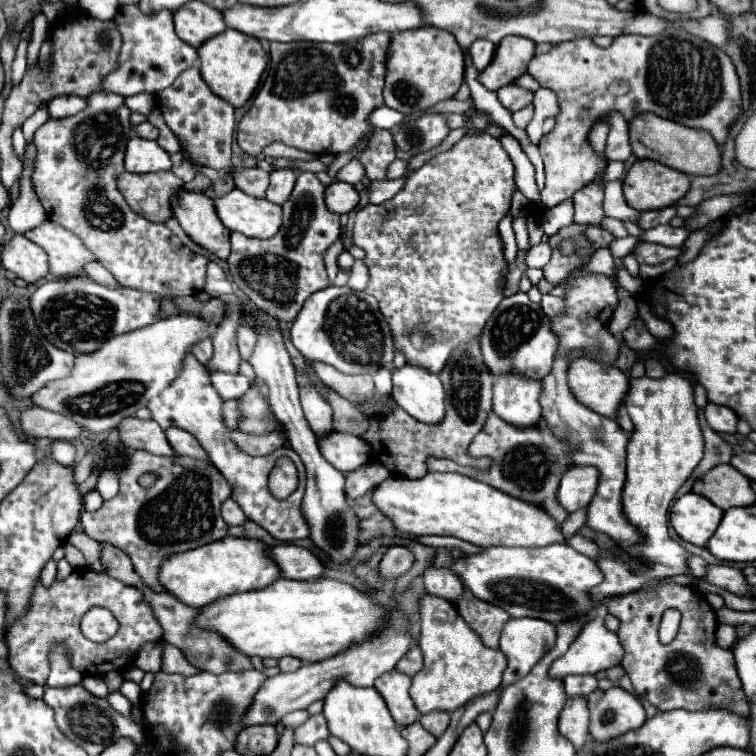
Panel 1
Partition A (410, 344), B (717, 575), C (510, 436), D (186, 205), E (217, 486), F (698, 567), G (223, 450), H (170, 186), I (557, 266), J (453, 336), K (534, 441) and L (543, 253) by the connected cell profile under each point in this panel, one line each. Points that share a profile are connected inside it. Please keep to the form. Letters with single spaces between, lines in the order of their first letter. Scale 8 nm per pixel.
A J
B
C K
D
E
F
G
H
I
L

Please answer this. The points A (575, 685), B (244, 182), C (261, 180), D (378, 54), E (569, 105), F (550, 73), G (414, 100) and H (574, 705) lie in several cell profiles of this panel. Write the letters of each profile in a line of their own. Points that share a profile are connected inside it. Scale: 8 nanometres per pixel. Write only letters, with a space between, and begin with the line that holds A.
A
B C
D
E F
G
H

